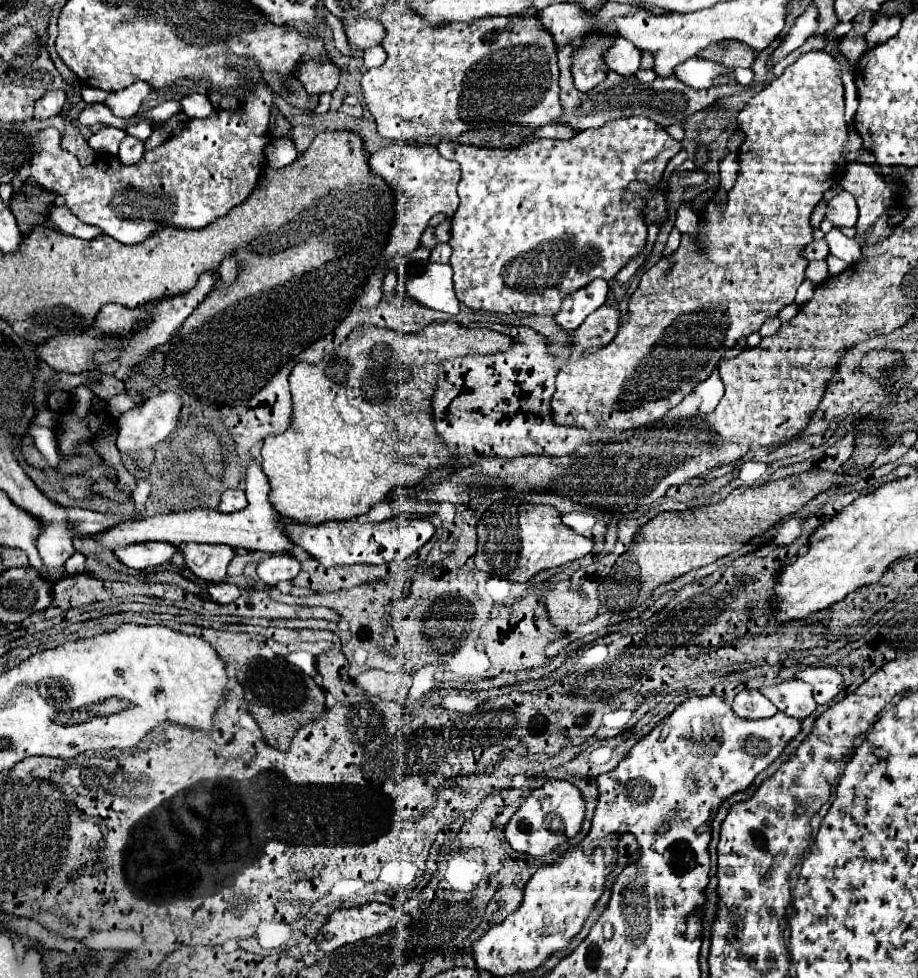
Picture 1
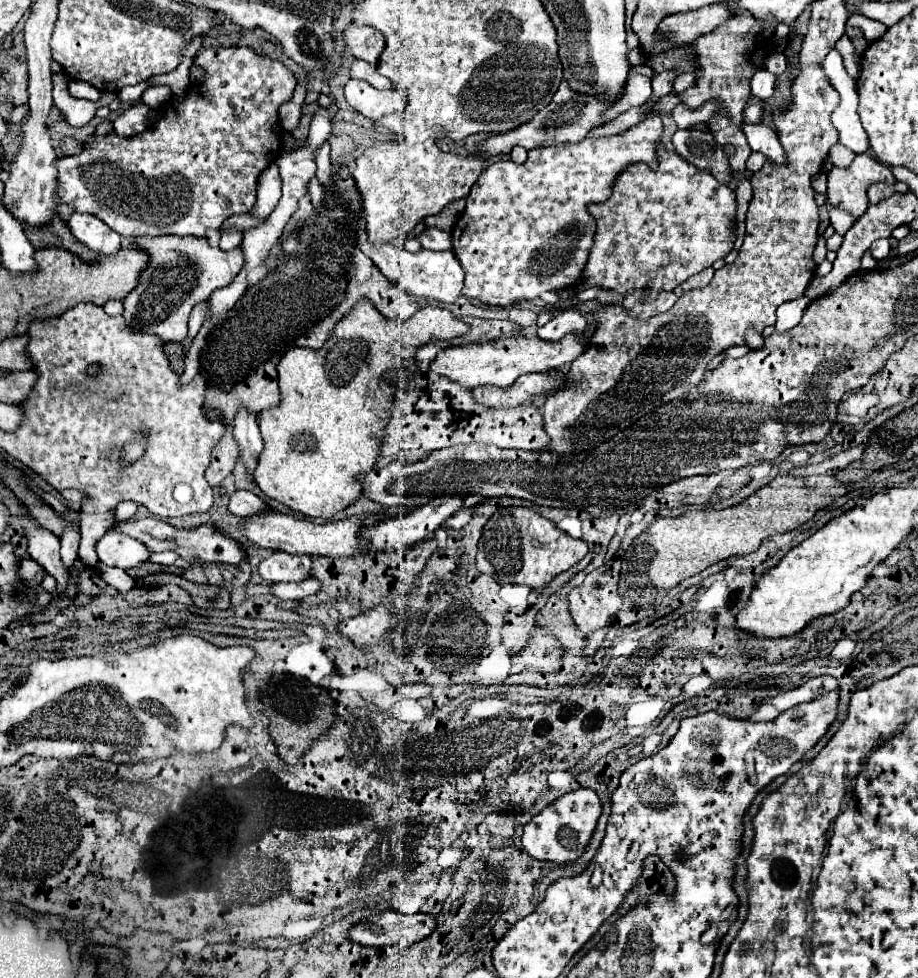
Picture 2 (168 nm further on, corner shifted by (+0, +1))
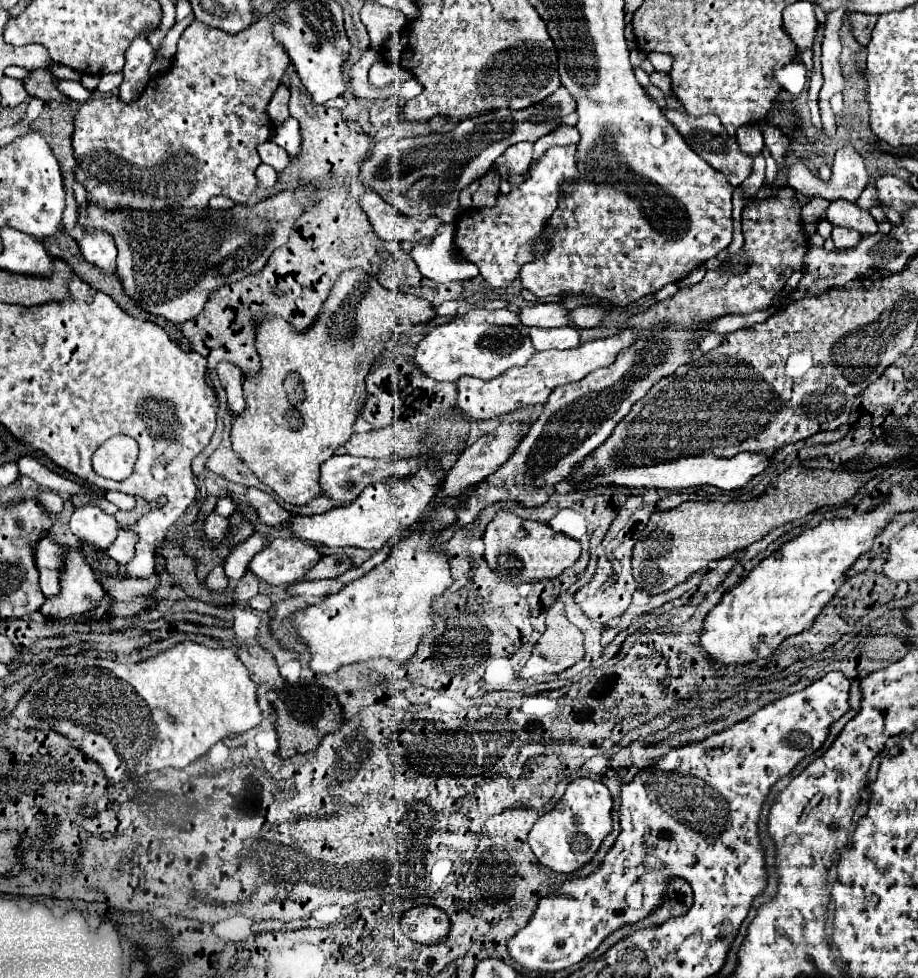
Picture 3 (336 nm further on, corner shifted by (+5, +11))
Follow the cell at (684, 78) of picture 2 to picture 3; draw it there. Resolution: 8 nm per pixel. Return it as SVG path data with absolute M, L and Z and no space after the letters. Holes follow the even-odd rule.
M650 53L648 61L654 65L656 71L666 71L668 73L672 69L672 57L662 55L662 53Z

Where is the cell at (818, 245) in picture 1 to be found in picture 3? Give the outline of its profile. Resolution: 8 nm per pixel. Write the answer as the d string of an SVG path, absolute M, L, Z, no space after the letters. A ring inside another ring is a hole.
M834 227L832 229L832 241L834 241L836 249L846 249L846 247L856 247L862 241L862 235L854 229Z

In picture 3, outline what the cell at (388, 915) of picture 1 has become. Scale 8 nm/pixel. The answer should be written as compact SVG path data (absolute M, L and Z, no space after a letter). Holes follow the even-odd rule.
M418 905L400 917L400 929L416 943L436 943L448 933L448 917L442 909L430 905Z

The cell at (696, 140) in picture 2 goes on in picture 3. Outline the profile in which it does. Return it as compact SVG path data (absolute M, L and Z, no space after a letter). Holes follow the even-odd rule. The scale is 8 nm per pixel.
M664 109L664 115L680 131L680 135L684 137L684 141L704 161L708 161L714 169L722 171L728 177L728 183L732 187L740 185L752 173L752 159L748 159L746 155L740 153L736 139L734 137L728 137L728 133L724 133L724 127L720 125L720 119L718 117L712 117L712 115L708 115L708 117L690 117L690 115L680 113L680 111L674 111L674 109Z

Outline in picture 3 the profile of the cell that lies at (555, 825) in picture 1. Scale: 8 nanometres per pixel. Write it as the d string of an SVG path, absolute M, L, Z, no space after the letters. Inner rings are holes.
M578 777L570 781L566 793L554 805L554 809L538 817L532 831L528 833L528 843L536 859L558 873L572 873L578 867L586 865L594 857L602 839L612 831L610 811L612 797L604 783L588 777Z

